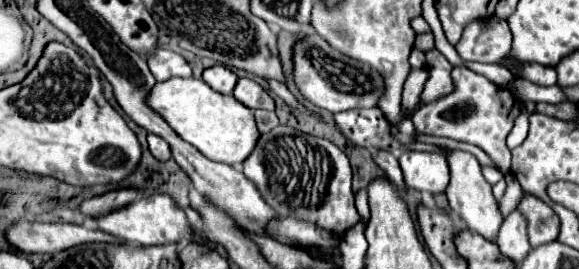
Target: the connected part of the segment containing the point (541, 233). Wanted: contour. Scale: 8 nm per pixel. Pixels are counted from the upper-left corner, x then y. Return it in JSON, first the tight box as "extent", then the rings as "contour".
{"extent":[516,193,560,247],"contour":[[[524,193],[516,207],[528,221],[528,239],[532,247],[546,245],[558,237],[560,221],[556,213],[532,193]]]}

